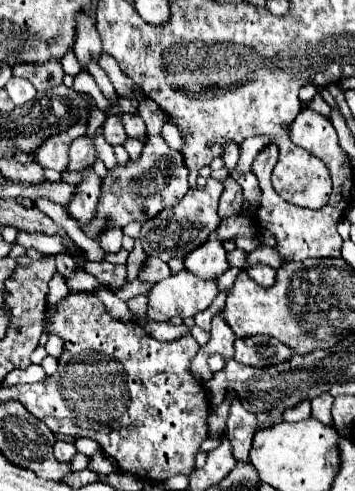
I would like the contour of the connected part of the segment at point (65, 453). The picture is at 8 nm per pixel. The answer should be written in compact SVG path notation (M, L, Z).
M57 441L53 445L53 451L55 451L55 459L61 461L61 463L71 461L71 457L77 453L75 447L73 447L73 443L65 443L65 441Z

